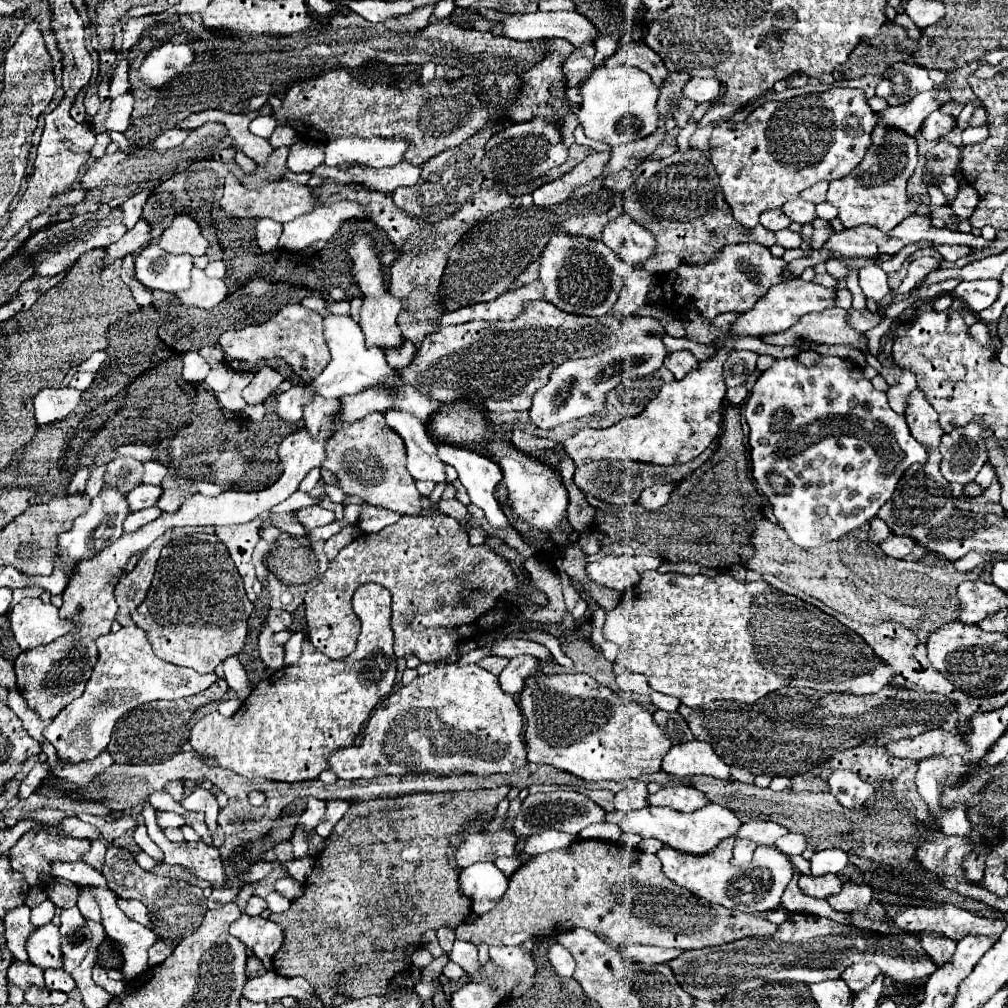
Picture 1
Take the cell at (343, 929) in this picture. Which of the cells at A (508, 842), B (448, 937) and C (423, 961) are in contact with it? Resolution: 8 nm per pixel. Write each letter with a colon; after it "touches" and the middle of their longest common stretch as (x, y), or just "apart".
A: touches (467, 828)
B: touches (445, 926)
C: touches (412, 954)

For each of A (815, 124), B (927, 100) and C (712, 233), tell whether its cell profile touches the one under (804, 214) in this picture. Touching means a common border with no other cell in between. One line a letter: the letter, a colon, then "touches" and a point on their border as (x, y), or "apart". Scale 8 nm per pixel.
A: touches (789, 201)
B: apart
C: apart

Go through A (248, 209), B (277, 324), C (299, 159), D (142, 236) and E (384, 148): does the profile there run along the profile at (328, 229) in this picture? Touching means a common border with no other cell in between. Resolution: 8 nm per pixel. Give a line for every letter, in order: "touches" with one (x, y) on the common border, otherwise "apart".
A: touches (301, 215)
B: apart
C: apart
D: apart
E: apart

